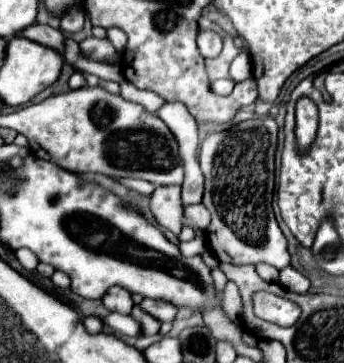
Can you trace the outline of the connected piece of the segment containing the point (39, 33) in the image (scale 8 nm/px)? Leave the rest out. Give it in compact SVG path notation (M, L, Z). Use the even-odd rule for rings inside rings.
M33 23L31 27L25 27L23 31L19 31L19 37L27 37L31 41L37 41L45 47L53 47L57 51L63 53L63 31L51 27L51 25L39 25Z

